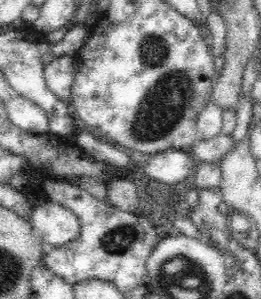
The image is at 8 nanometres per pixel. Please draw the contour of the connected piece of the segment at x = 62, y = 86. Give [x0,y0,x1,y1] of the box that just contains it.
[43,55,75,100]

